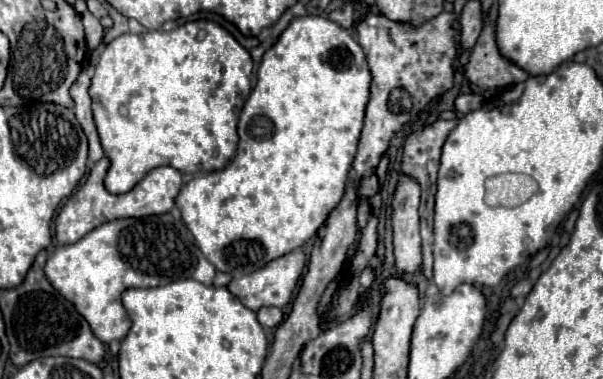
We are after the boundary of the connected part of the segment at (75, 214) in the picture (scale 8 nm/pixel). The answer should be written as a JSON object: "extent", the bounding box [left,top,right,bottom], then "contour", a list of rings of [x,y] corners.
{"extent":[55,157,181,245],"contour":[[[103,157],[95,163],[95,167],[89,171],[85,183],[67,199],[63,209],[59,211],[55,219],[55,237],[59,245],[77,243],[81,237],[85,237],[89,231],[93,231],[97,225],[103,225],[107,221],[125,219],[125,217],[149,217],[149,215],[161,215],[169,213],[175,207],[175,197],[181,191],[181,173],[173,167],[157,167],[149,171],[129,193],[125,195],[113,195],[105,189],[103,179],[109,169],[109,159]]]}

